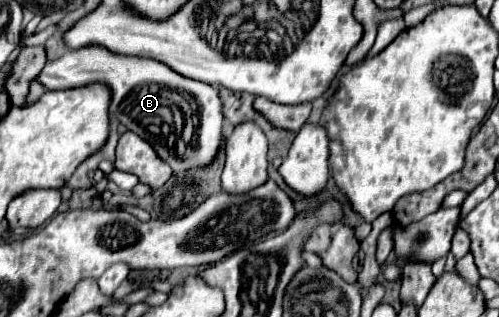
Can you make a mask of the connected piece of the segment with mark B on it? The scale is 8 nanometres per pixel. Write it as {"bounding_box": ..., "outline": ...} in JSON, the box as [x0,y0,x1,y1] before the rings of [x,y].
{"bounding_box":[37,45,225,173],"outline":[[[89,45],[77,51],[67,51],[55,61],[47,61],[37,81],[51,91],[75,89],[91,83],[107,85],[111,89],[111,115],[149,141],[157,155],[161,155],[175,173],[209,167],[225,141],[219,91],[209,83],[181,77],[171,67],[165,67],[165,63],[153,59],[113,55],[111,51],[105,51],[105,47]]]}

